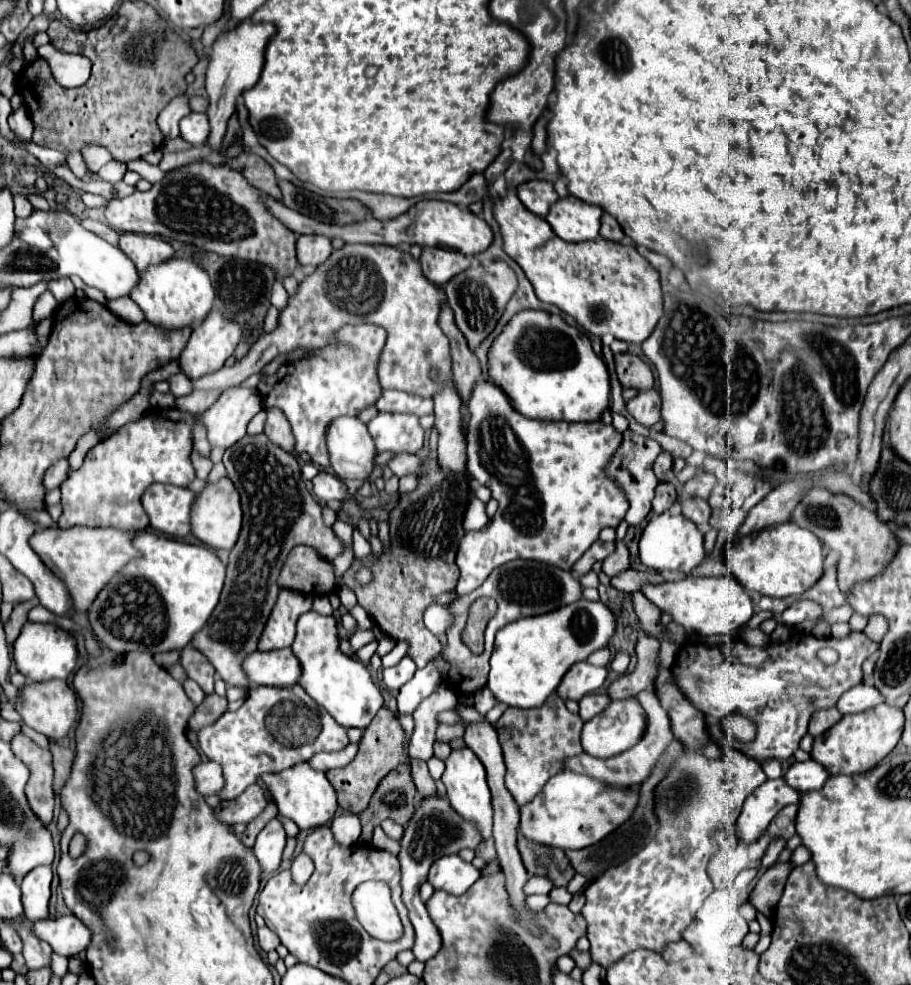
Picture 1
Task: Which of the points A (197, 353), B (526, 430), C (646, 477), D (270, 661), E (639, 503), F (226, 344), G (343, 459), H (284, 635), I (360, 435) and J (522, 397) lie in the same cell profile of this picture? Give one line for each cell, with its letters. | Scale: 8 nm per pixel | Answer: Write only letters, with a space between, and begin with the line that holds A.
A F
B
C E
D
G I
H
J

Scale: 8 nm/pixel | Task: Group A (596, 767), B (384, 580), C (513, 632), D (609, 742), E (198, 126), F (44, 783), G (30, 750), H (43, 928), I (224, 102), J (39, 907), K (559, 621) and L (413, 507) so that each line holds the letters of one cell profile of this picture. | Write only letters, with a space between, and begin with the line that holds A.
A
B L
C K
D
E
F G
H
I
J

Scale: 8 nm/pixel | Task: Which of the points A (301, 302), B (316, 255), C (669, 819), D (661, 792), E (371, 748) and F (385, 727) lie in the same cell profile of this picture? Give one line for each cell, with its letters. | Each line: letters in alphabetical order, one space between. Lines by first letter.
A
B
C D
E F

